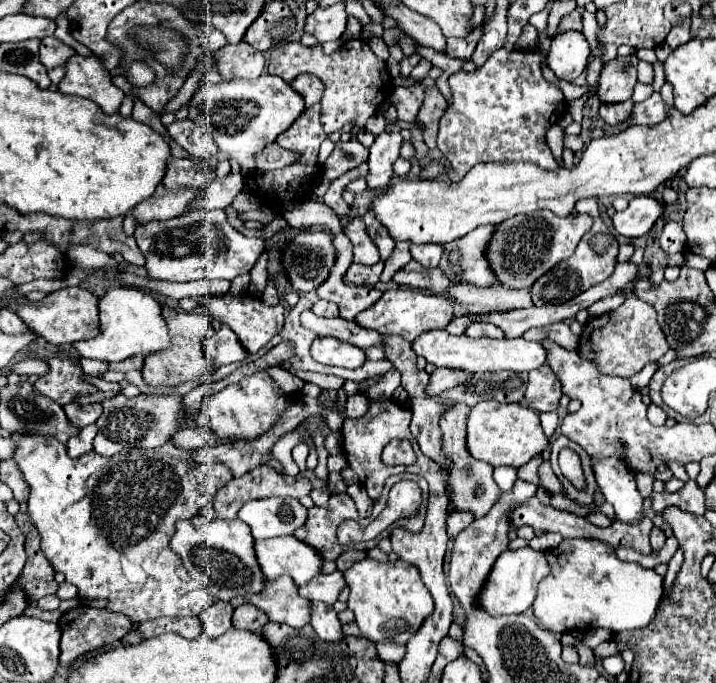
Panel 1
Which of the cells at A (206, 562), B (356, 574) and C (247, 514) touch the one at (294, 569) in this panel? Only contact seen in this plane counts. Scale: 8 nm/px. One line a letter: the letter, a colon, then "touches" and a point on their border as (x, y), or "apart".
A: touches (256, 561)
B: apart
C: touches (273, 537)

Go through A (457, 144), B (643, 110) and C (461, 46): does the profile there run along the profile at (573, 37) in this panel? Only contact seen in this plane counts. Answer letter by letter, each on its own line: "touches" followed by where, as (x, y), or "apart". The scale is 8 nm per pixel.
A: touches (549, 46)
B: apart
C: apart

